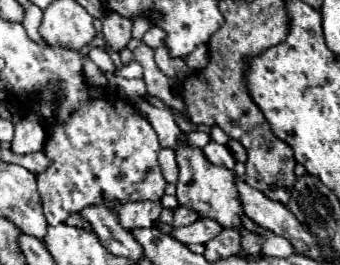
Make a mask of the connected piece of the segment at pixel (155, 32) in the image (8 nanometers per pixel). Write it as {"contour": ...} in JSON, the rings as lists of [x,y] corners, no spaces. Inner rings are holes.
{"contour":[[[150,27],[150,29],[146,31],[146,35],[142,37],[142,41],[144,41],[148,47],[152,47],[152,49],[162,47],[164,41],[166,41],[166,31],[162,31],[160,27]]]}

